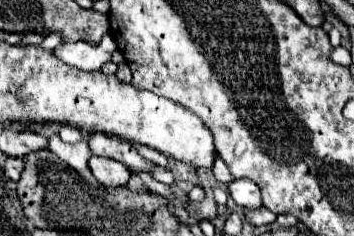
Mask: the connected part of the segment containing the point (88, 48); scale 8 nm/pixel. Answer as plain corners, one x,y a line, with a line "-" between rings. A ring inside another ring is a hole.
110,33
104,35
98,45
76,41
76,43
62,43
60,47
54,49
58,59
62,59
64,63
70,63
72,67
78,67
82,71
100,69
104,63
108,63
112,59
114,51
118,51
118,47

